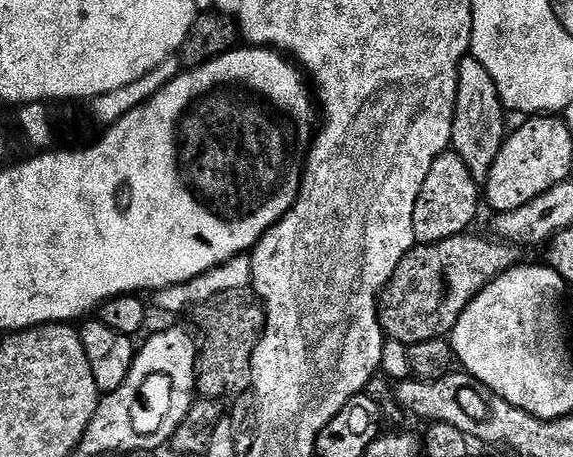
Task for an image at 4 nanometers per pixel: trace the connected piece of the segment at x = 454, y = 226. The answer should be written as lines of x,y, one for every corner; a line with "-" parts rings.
454,151
438,155
438,159
434,159
434,167
430,167
430,175
426,175
426,183
422,183
418,203
414,203
414,235
417,242
432,245
435,241
459,237
475,219
480,205
482,209
482,189
472,178
470,167
466,167

